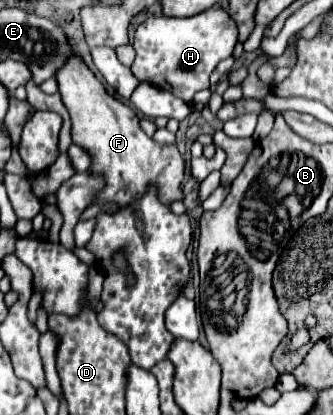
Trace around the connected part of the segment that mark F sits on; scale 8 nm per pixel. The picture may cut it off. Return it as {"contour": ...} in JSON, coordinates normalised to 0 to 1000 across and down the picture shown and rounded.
{"contour":[[[243,137],[195,152],[195,161],[171,176],[171,195],[183,239],[213,277],[219,345],[279,373],[273,412],[303,417],[321,436],[315,455],[291,475],[291,489],[345,484],[363,499],[381,499],[393,484],[423,475],[453,441],[465,441],[465,451],[477,455],[483,484],[495,494],[514,494],[514,484],[526,480],[550,480],[544,436],[556,402],[526,345],[483,349],[441,330],[417,306],[417,282],[405,263],[333,234]]]}

